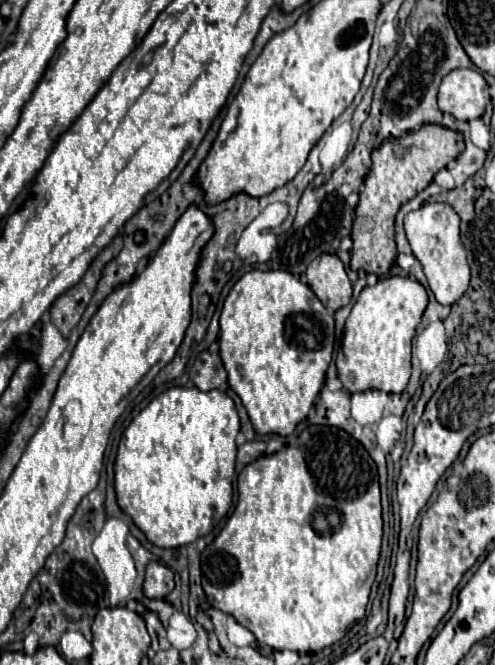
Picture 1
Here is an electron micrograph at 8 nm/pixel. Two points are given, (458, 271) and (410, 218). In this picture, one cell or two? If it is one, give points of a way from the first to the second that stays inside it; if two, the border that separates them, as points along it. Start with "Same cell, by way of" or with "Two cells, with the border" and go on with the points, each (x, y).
Same cell, by way of (450, 257), (442, 234)

